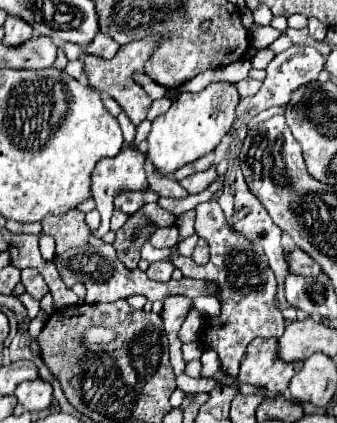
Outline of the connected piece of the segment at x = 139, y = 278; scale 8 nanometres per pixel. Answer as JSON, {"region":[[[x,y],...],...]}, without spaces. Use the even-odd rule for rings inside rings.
{"region":[[[84,245],[80,249],[68,249],[64,253],[60,253],[60,257],[54,257],[54,265],[62,277],[62,281],[66,283],[66,287],[72,287],[76,281],[84,283],[86,291],[88,291],[88,303],[112,303],[116,299],[126,299],[130,295],[144,295],[150,301],[156,299],[166,299],[170,295],[184,295],[184,297],[198,297],[198,295],[216,295],[216,287],[206,285],[204,281],[196,281],[196,279],[180,279],[174,281],[170,279],[168,283],[156,283],[150,281],[148,275],[140,269],[126,269],[118,259],[116,259],[116,251],[112,245],[102,245],[102,247],[92,247],[92,245]]]}

